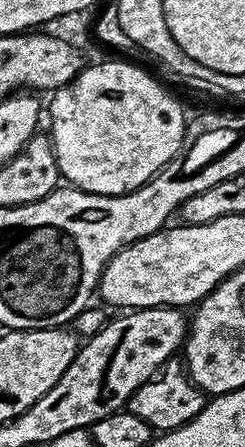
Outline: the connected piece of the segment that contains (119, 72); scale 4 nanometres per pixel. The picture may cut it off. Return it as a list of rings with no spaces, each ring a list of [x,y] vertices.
[[[100,62],[97,66],[85,65],[80,75],[72,82],[61,86],[59,90],[51,95],[52,98],[52,130],[50,137],[52,147],[56,153],[56,167],[60,170],[61,179],[65,183],[71,184],[75,189],[84,190],[87,194],[125,194],[131,190],[138,189],[142,184],[146,184],[153,178],[168,161],[178,152],[182,144],[182,136],[186,125],[184,110],[176,103],[176,98],[172,94],[164,91],[164,86],[156,78],[151,78],[140,66],[135,66],[132,62]]]

